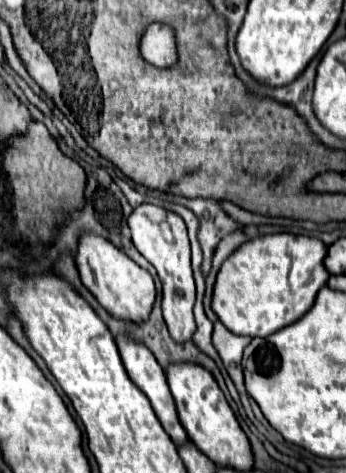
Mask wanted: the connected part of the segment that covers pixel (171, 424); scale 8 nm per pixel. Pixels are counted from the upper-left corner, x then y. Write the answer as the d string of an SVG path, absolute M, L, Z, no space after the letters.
M118 336L116 338L118 342L118 350L120 350L120 356L122 356L122 362L124 362L124 368L130 376L130 380L148 396L148 400L152 402L152 408L160 420L160 424L164 426L166 434L176 442L176 446L182 446L186 444L190 438L186 434L186 430L182 428L180 420L178 420L178 414L176 414L176 406L174 406L174 398L170 394L170 388L168 388L168 382L166 382L166 374L162 370L162 366L158 366L154 354L150 354L150 350L146 350L142 344L138 342L132 342L132 338L128 336Z

